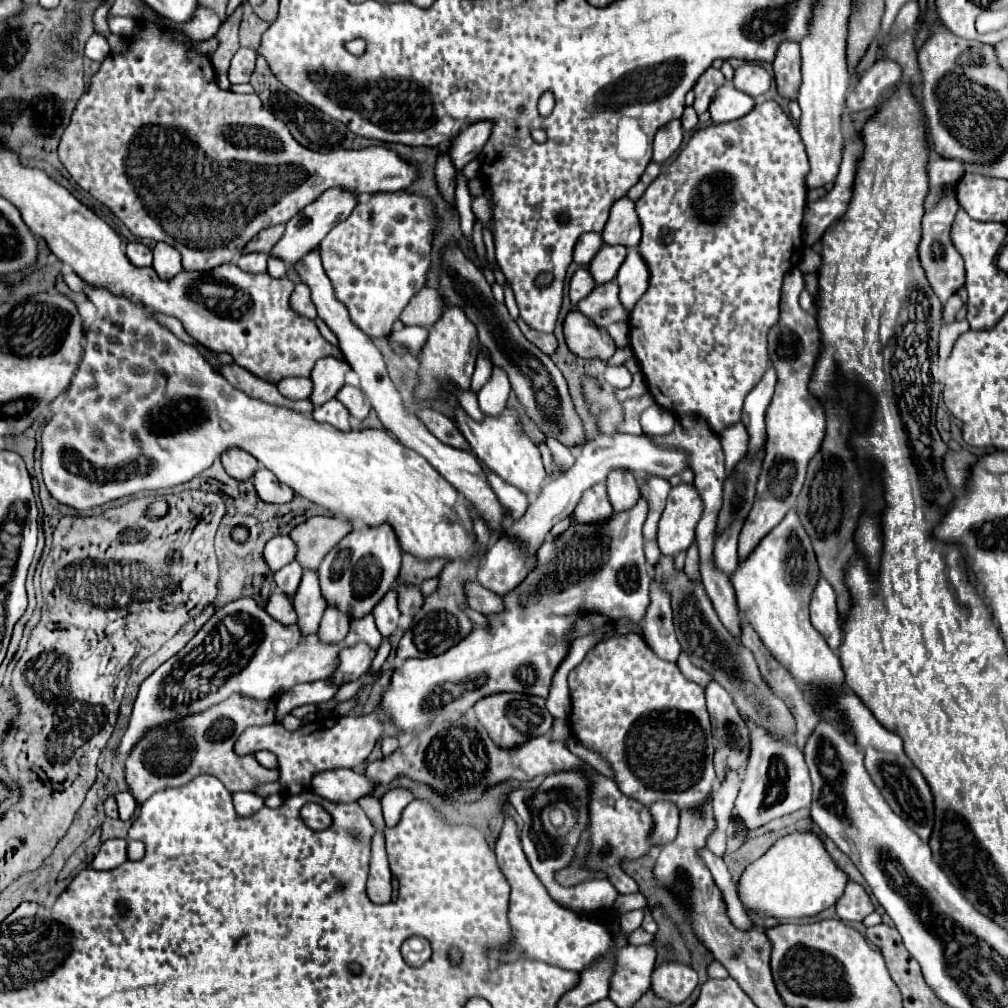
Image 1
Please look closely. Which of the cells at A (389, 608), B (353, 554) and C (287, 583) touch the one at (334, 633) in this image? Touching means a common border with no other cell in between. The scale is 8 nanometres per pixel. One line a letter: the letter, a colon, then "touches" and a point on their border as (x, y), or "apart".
A: apart
B: touches (340, 609)
C: apart

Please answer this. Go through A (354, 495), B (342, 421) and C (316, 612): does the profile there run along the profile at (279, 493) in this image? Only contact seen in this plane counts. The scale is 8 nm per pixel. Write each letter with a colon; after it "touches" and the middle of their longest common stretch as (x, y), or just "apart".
A: touches (279, 479)
B: apart
C: apart

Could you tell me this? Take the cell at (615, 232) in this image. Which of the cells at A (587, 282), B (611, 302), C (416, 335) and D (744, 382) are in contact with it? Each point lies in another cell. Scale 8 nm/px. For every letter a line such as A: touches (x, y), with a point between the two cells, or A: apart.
A: apart
B: apart
C: apart
D: touches (639, 222)

